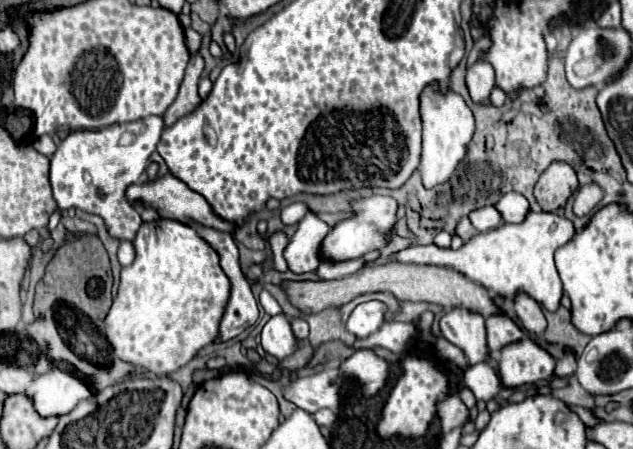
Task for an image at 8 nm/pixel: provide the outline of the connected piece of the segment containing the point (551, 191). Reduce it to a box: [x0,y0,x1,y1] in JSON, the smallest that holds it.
[534,161,578,213]

